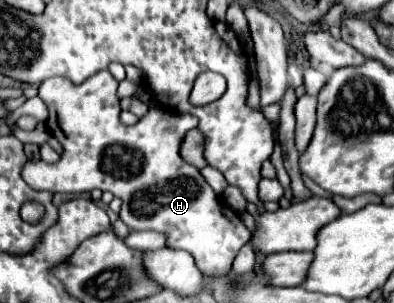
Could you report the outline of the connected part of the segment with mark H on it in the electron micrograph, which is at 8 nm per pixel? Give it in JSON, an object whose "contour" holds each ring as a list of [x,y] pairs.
{"contour":[[[100,71],[80,85],[74,85],[64,77],[52,77],[42,81],[38,95],[44,99],[49,111],[46,128],[50,129],[53,136],[58,134],[57,139],[64,147],[64,153],[56,165],[48,165],[44,161],[38,163],[28,161],[22,169],[24,181],[36,191],[60,191],[60,193],[88,193],[92,189],[110,191],[124,201],[124,215],[120,215],[120,219],[128,223],[130,231],[156,231],[166,235],[166,247],[188,251],[194,257],[196,267],[204,275],[228,273],[232,269],[236,253],[244,243],[248,243],[250,231],[246,229],[244,221],[234,209],[226,213],[226,205],[220,201],[218,195],[214,195],[212,187],[202,177],[200,169],[180,159],[180,143],[190,129],[198,127],[198,119],[186,113],[150,109],[144,117],[140,117],[136,125],[122,125],[118,119],[120,103],[116,89],[118,81],[110,75],[110,71]]]}

